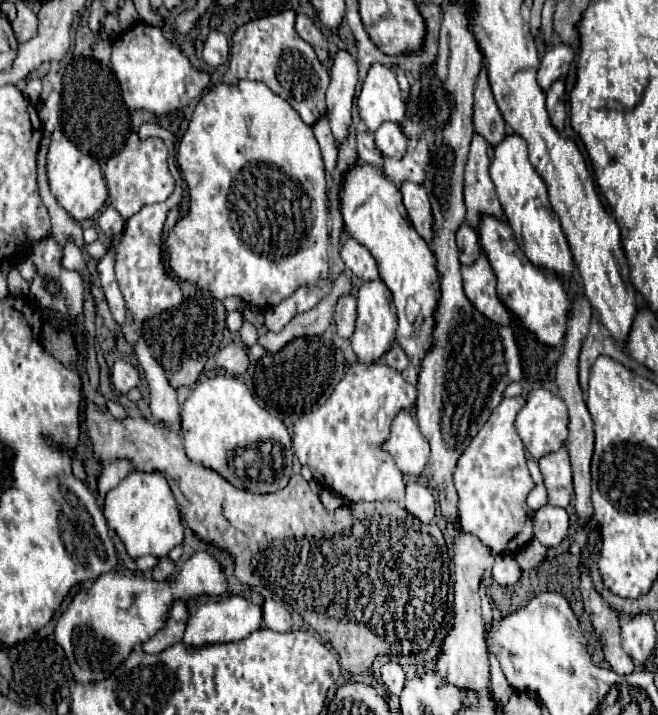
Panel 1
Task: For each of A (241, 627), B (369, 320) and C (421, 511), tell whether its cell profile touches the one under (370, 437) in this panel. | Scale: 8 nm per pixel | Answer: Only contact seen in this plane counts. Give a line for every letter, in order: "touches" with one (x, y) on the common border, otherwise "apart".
A: apart
B: touches (369, 363)
C: touches (405, 492)

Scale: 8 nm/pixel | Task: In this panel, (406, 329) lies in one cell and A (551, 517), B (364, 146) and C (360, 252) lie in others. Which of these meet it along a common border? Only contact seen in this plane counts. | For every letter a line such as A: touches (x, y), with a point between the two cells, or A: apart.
A: apart
B: touches (371, 164)
C: touches (368, 251)

